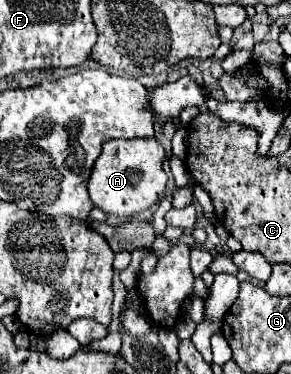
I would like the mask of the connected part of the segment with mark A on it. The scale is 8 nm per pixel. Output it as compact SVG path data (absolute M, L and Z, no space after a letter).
M156 138L106 140L88 180L90 200L106 214L116 216L132 216L150 208L154 202L160 202L166 192L168 176L162 168L164 158L166 150Z

